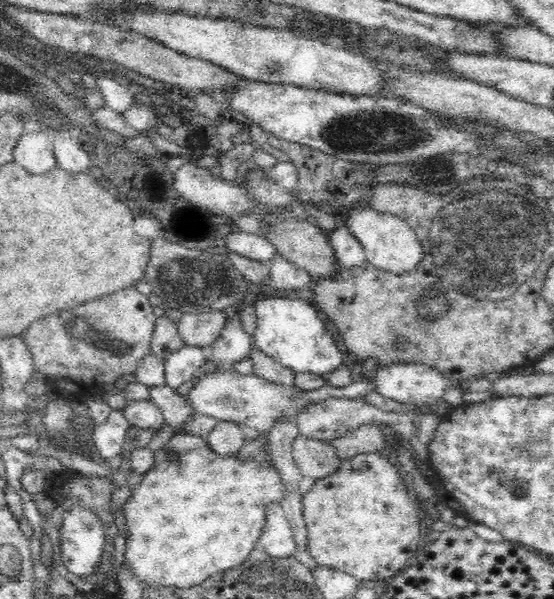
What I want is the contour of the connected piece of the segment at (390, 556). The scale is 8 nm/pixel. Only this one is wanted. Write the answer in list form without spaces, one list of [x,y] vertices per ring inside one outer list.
[[[364,453],[343,460],[336,472],[320,478],[304,495],[304,521],[308,530],[310,556],[318,565],[328,567],[360,580],[384,583],[399,574],[416,556],[425,542],[420,536],[418,502],[408,496],[408,483],[399,468],[381,453]]]

